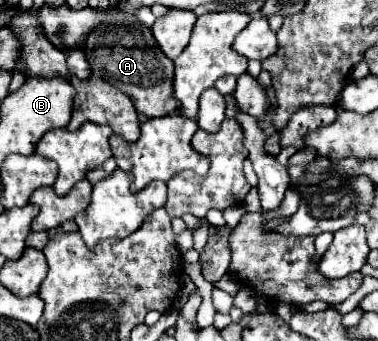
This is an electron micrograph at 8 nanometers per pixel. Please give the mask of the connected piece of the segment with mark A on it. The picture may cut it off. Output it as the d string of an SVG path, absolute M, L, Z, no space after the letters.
M118 17L118 21L98 25L88 37L84 47L86 59L92 67L92 75L108 81L122 93L126 93L136 111L146 117L164 117L178 111L178 101L174 101L174 63L158 49L150 27L140 21L130 21L128 17Z

